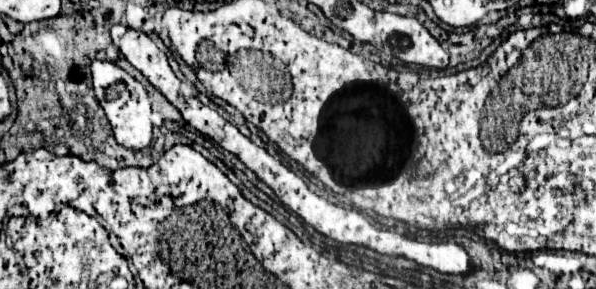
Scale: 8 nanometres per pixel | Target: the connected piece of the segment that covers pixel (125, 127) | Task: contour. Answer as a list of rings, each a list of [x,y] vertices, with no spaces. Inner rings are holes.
[[[95,60],[91,64],[91,74],[93,74],[95,96],[101,108],[105,110],[105,116],[113,128],[117,144],[133,152],[147,148],[153,142],[153,124],[151,124],[151,100],[147,96],[145,86],[109,60]]]

